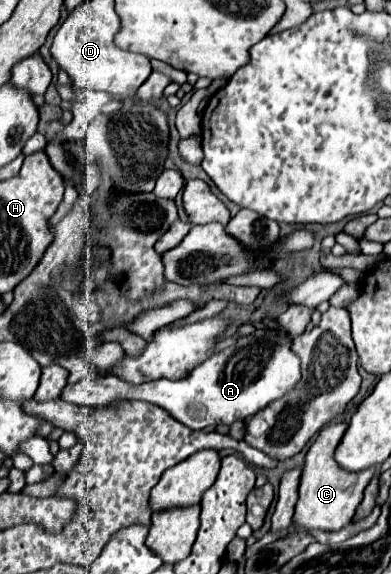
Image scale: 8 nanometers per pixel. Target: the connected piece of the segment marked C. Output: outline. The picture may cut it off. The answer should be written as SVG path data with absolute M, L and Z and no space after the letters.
M347 424L325 426L319 432L317 440L307 450L303 472L301 472L301 482L299 482L299 500L295 504L295 514L293 514L293 528L295 530L339 532L347 522L353 520L355 508L363 500L363 490L365 490L367 482L371 480L375 468L353 474L353 472L345 472L337 466L333 452L335 452L335 446L339 444L345 428L347 428Z

